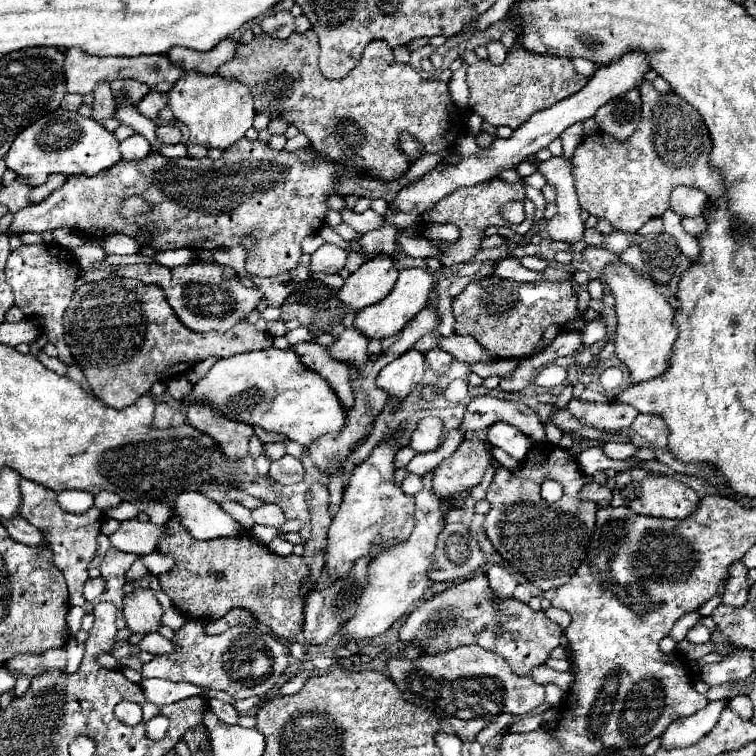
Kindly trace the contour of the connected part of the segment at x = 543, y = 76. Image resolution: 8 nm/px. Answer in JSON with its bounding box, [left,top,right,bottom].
[459,39,589,129]

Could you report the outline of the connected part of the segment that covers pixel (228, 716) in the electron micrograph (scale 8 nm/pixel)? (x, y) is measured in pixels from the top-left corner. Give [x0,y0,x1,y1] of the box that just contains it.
[211,701,237,723]

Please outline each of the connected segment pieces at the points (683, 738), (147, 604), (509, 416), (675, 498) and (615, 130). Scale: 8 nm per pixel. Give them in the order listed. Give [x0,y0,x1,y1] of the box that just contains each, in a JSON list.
[[661,701,725,749],[123,587,163,633],[461,395,545,443],[611,469,699,519],[595,89,641,141]]

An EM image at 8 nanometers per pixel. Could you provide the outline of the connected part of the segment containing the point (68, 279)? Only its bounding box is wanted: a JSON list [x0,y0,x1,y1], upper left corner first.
[5,245,81,363]

